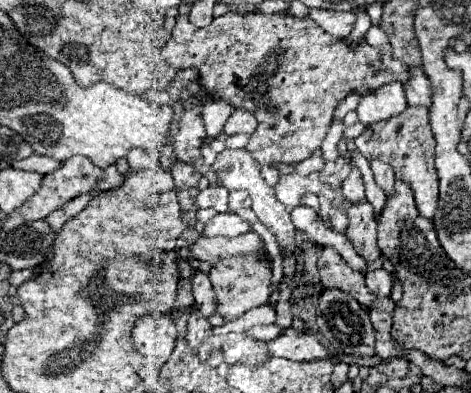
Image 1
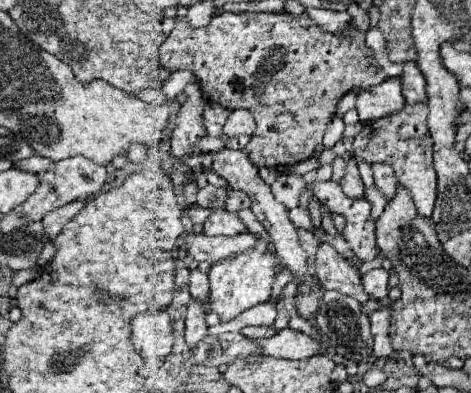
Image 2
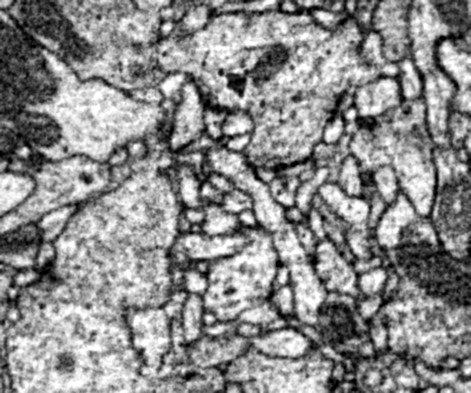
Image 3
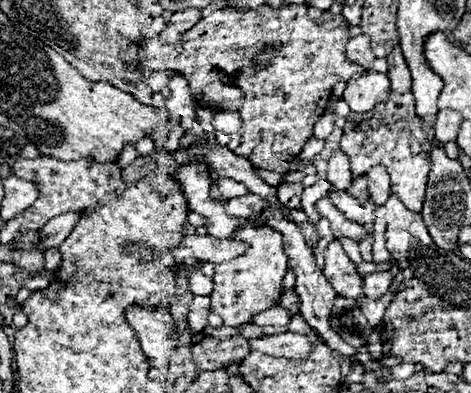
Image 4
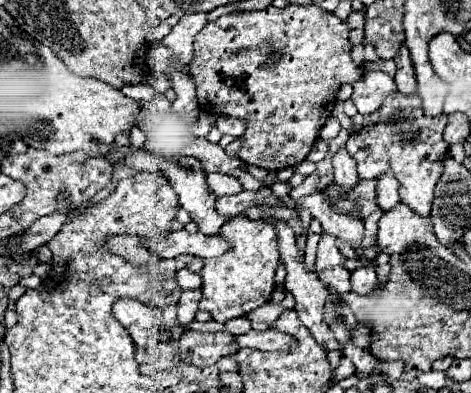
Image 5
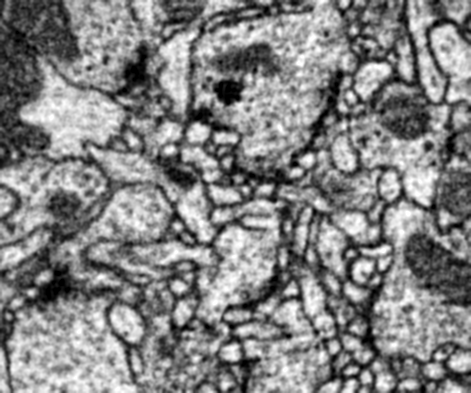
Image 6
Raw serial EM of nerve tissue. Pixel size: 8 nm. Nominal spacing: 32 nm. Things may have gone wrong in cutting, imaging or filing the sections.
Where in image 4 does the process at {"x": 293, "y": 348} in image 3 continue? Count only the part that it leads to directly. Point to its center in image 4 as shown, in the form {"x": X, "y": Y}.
{"x": 284, "y": 345}

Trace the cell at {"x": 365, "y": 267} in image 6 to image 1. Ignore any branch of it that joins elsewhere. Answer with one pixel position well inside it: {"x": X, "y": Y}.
{"x": 380, "y": 283}

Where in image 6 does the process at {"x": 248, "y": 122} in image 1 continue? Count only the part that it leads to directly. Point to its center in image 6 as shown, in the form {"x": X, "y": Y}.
{"x": 222, "y": 137}

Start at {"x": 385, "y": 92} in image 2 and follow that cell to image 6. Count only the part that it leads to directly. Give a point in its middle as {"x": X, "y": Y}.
{"x": 374, "y": 75}

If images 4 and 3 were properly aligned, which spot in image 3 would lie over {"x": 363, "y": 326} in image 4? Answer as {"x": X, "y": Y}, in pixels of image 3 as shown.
{"x": 355, "y": 323}

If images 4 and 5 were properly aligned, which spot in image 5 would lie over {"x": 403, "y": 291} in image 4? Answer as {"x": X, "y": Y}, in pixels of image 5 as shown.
{"x": 395, "y": 288}

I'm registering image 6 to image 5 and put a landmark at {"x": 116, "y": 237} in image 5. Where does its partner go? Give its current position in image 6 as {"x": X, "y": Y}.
{"x": 113, "y": 247}

